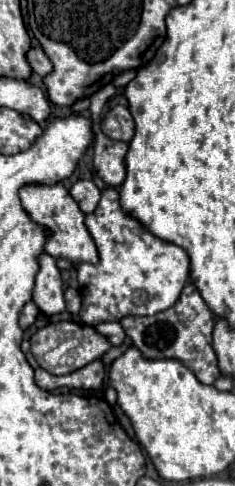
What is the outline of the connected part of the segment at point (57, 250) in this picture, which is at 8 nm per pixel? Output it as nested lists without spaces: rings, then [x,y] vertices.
[[[53,184],[53,186],[23,186],[21,188],[21,204],[27,210],[27,214],[39,222],[41,226],[53,230],[53,234],[47,238],[47,254],[53,258],[65,258],[73,266],[79,266],[81,262],[97,264],[99,254],[95,248],[95,242],[91,234],[85,228],[85,214],[79,210],[77,202],[69,196],[67,188],[63,184]]]

